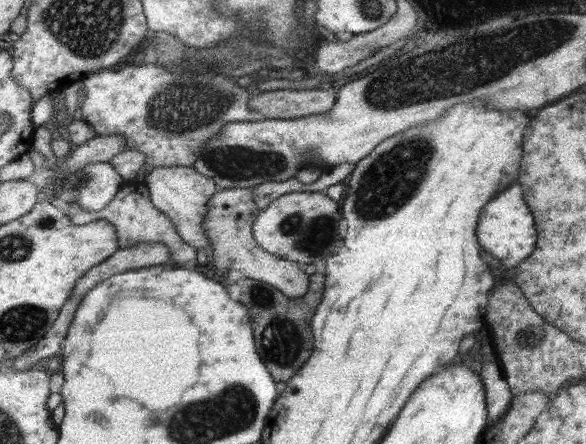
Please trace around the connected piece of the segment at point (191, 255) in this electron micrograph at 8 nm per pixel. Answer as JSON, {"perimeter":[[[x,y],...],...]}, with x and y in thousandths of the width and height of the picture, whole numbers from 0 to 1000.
{"perimeter":[[[222,410],[210,414],[203,437],[184,457],[177,471],[164,477],[143,475],[137,462],[119,457],[113,462],[111,480],[130,507],[154,505],[166,495],[183,495],[198,511],[203,529],[203,561],[213,561],[246,543],[254,547],[276,547],[290,565],[292,599],[311,599],[328,606],[334,599],[336,561],[307,543],[307,532],[297,525],[292,489],[283,486],[268,471],[258,450],[258,430],[246,410]]]}

